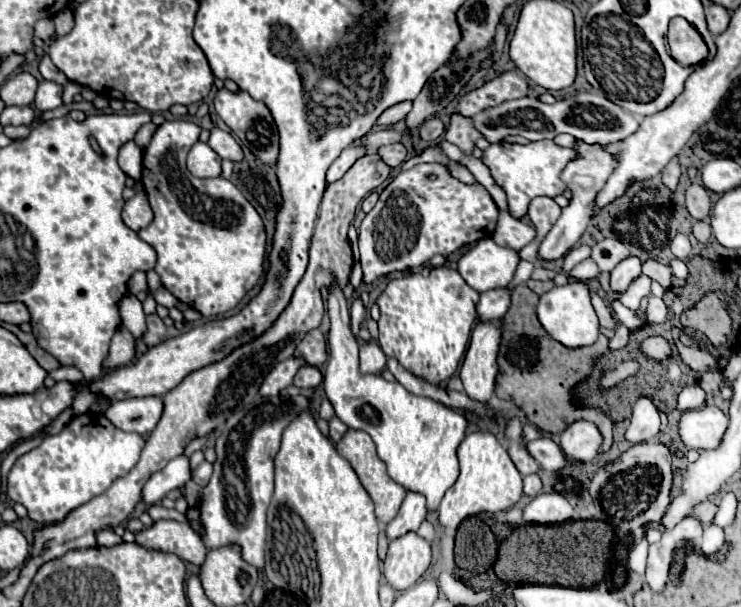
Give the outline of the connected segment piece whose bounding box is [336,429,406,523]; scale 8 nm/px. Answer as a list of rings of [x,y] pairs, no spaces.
[[[348,429],[344,433],[344,437],[336,443],[336,451],[352,465],[352,469],[356,471],[360,483],[364,485],[364,489],[368,491],[368,495],[374,501],[376,507],[376,517],[380,523],[390,523],[390,519],[394,519],[394,515],[398,513],[398,507],[402,505],[402,499],[406,495],[406,489],[402,485],[398,485],[394,479],[388,477],[386,473],[386,465],[384,461],[376,455],[376,445],[370,439],[368,433],[364,431],[356,431],[356,429]]]

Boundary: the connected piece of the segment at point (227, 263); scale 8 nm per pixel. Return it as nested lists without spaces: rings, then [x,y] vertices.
[[[174,119],[158,125],[152,143],[144,149],[142,159],[142,183],[154,209],[154,221],[138,231],[140,239],[154,247],[158,261],[154,271],[160,275],[162,285],[182,303],[194,307],[202,317],[210,319],[234,309],[244,295],[258,283],[264,273],[266,255],[266,231],[258,211],[228,179],[198,179],[186,169],[186,155],[198,141],[200,127],[196,123]]]

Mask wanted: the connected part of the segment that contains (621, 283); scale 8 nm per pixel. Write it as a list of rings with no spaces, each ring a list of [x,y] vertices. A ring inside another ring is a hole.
[[[634,255],[620,261],[612,271],[612,279],[610,279],[612,291],[622,293],[622,287],[626,287],[626,283],[630,283],[630,279],[634,279],[634,275],[640,275],[640,267],[642,267],[642,261],[640,261],[640,257],[634,257]]]

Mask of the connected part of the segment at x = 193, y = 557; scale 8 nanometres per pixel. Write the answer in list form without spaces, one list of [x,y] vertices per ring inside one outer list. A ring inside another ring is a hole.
[[[160,519],[150,529],[138,531],[136,541],[150,549],[176,553],[180,559],[194,565],[202,565],[206,557],[206,547],[202,547],[200,535],[188,523]]]

